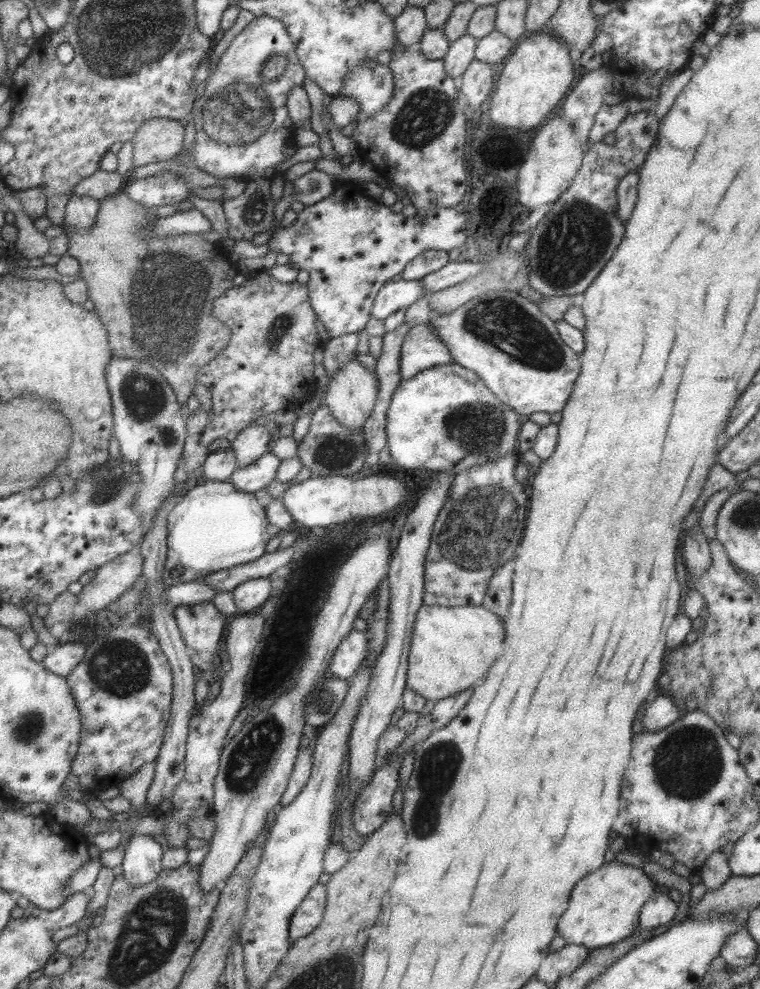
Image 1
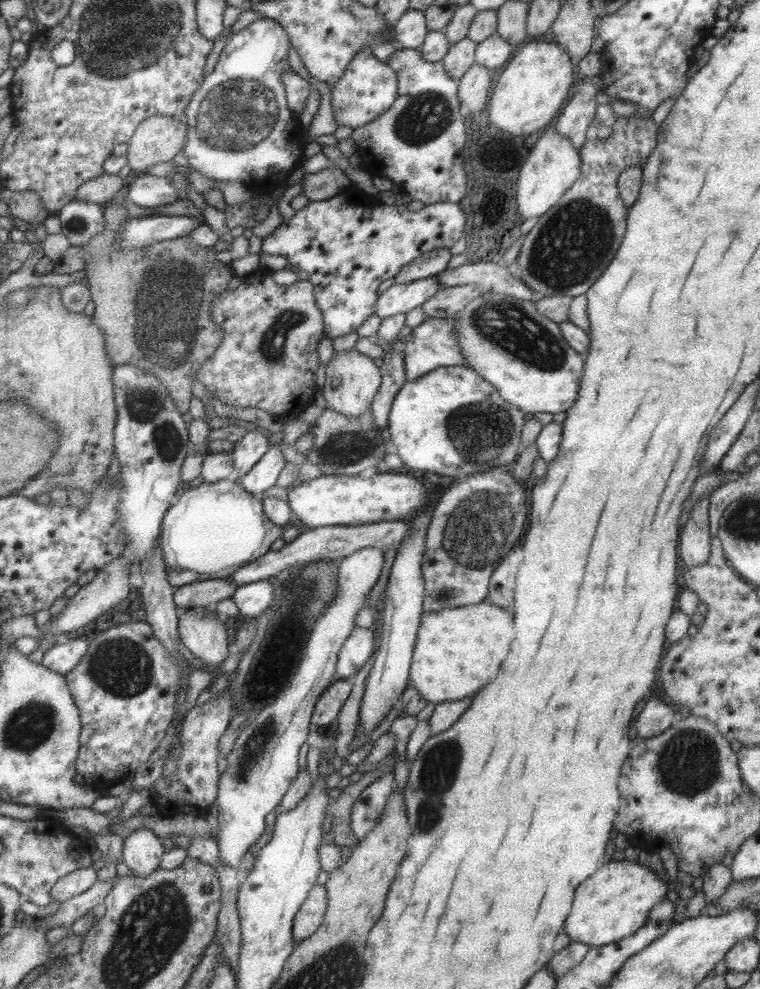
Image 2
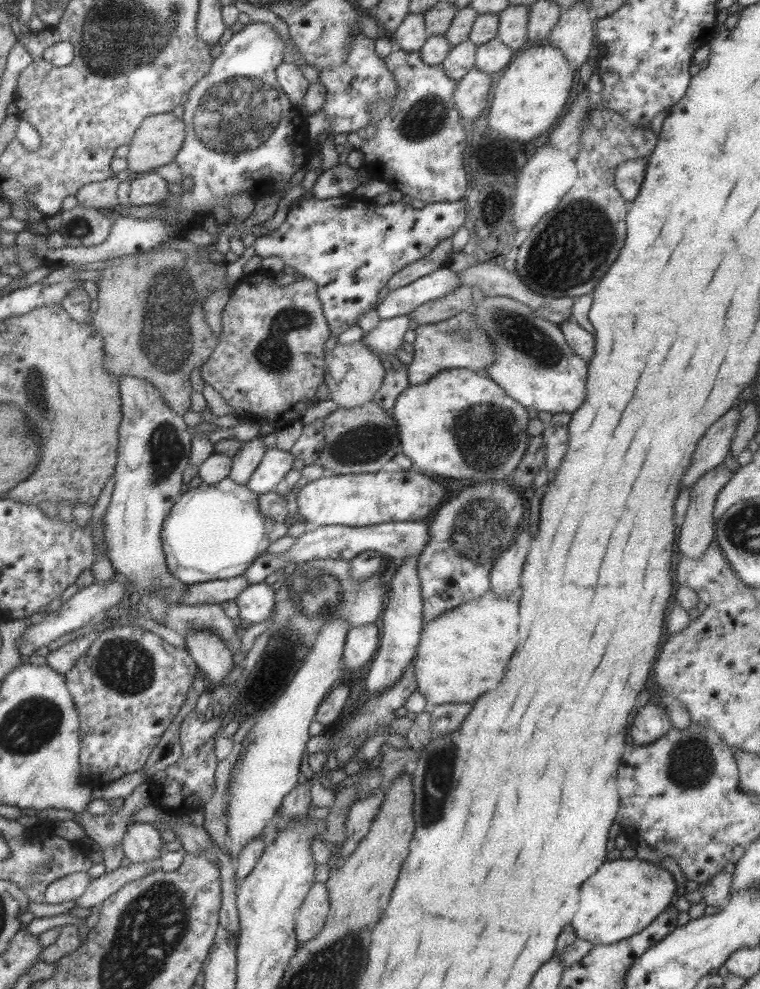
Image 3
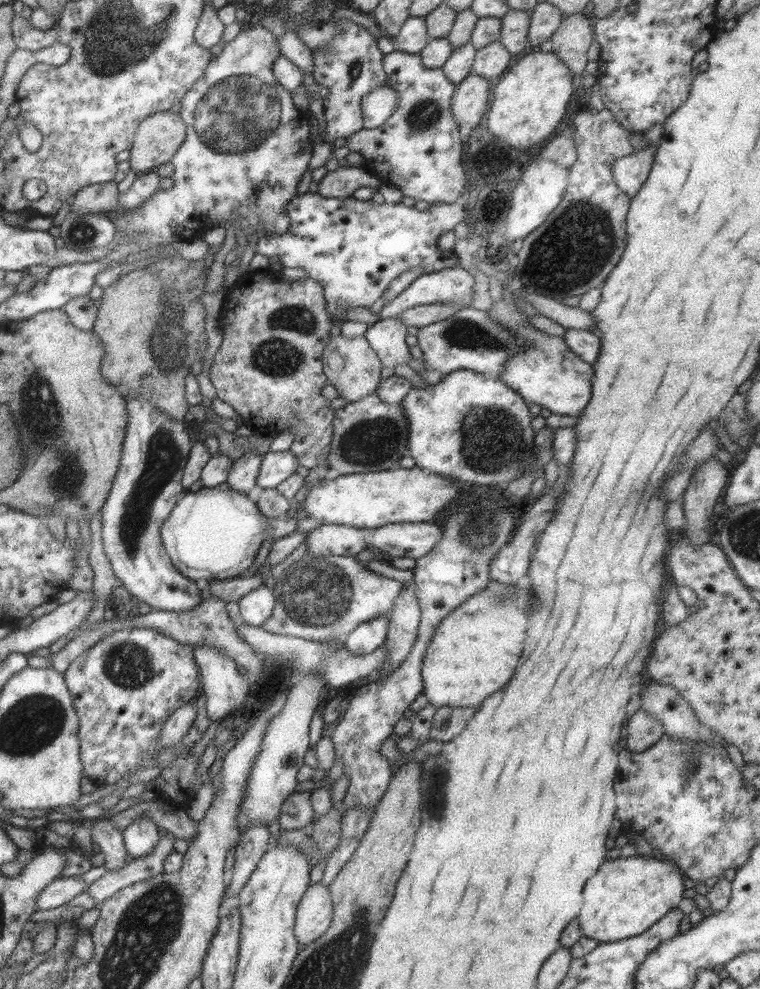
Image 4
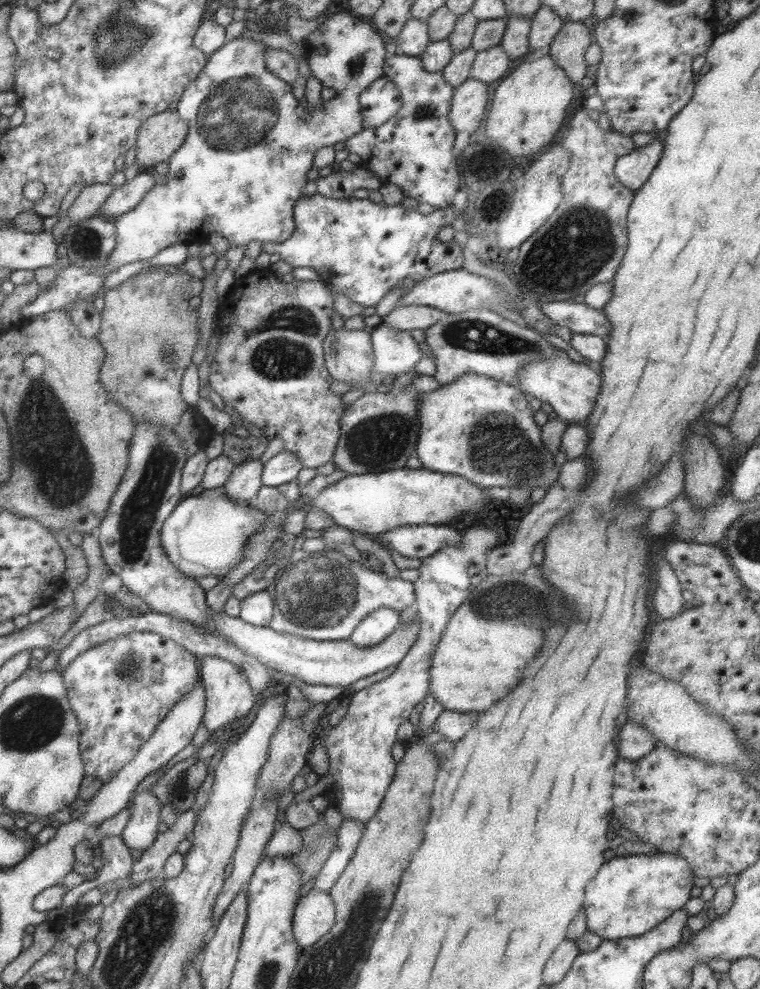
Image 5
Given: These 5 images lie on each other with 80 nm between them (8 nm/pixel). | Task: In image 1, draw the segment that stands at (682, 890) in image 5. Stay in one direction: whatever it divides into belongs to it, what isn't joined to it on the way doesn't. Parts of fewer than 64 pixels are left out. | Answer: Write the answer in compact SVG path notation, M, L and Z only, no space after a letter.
M609 862L597 868L587 878L581 878L569 896L567 910L557 922L557 934L566 944L593 948L604 947L623 940L631 935L638 925L641 905L655 892L655 882L651 881L641 869L619 862Z

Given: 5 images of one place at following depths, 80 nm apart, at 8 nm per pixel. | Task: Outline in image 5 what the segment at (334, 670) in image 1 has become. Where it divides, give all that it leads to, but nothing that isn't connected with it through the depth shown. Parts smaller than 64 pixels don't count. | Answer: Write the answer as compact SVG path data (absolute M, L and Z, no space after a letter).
M384 606L370 612L349 636L349 643L365 648L379 644L400 624L400 612Z

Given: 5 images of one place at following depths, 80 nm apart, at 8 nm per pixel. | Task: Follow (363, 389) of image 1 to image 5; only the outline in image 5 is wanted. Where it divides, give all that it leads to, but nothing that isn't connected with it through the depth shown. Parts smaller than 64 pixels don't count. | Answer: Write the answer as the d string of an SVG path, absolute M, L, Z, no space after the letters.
M339 328L335 331L330 329L329 334L323 339L322 349L324 355L325 368L332 380L337 382L348 382L351 388L365 389L371 392L373 386L370 384L373 366L372 341L370 340L369 329L348 330Z

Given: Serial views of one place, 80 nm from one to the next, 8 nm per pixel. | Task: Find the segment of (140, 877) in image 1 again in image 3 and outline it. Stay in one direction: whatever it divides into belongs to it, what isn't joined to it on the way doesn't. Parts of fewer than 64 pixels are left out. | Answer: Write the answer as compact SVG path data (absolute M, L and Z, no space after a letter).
M131 823L122 840L122 851L131 863L152 862L160 857L163 851L160 832L151 823Z

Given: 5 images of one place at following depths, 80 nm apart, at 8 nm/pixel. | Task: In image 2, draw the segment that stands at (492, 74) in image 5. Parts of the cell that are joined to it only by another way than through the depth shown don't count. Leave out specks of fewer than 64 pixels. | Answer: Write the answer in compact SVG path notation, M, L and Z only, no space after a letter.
M496 32L476 43L474 50L474 62L493 70L501 64L505 64L512 57L516 50L512 44L509 44L501 35Z

